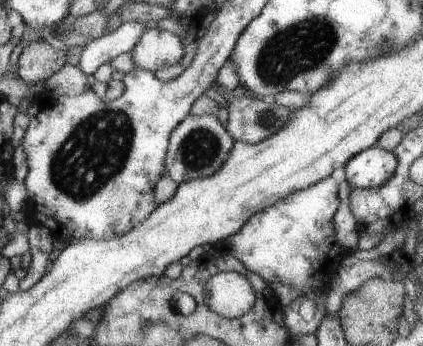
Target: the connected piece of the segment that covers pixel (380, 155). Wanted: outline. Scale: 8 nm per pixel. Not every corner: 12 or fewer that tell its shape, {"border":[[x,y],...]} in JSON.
{"border":[[371,147],[346,162],[352,190],[385,184],[398,164]]}

